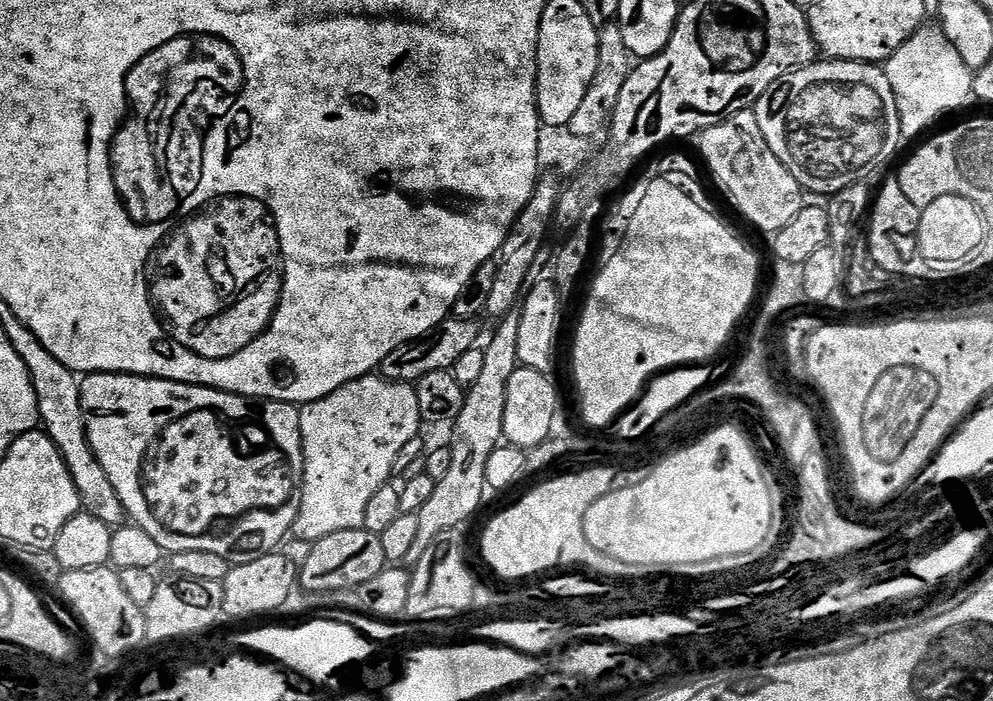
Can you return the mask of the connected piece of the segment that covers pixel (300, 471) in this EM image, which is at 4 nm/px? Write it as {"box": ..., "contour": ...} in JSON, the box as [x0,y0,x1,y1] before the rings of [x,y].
{"box":[80,372,304,538],"contour":[[[122,372],[85,375],[80,392],[87,415],[89,444],[109,475],[118,498],[146,494],[148,514],[142,518],[142,530],[162,526],[180,538],[222,538],[250,516],[276,514],[294,496],[302,496],[299,482],[304,476],[304,451],[297,405],[254,400],[213,388],[154,380],[150,376],[125,376]]]}

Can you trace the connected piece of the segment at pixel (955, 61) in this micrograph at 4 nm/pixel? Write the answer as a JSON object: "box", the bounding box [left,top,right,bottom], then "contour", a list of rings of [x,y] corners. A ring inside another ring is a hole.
{"box":[883,27,973,141],"contour":[[[939,27],[919,28],[909,40],[883,65],[900,115],[900,135],[905,141],[915,136],[923,137],[928,127],[935,120],[943,118],[947,112],[956,112],[964,108],[968,100],[973,99],[973,73],[962,62],[958,50],[945,38]]]}

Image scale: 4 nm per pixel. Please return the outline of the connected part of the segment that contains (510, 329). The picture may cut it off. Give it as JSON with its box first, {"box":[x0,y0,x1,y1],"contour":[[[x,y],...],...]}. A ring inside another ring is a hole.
{"box":[404,306,522,566],"contour":[[[517,306],[510,310],[495,325],[496,333],[483,345],[486,354],[486,366],[482,375],[475,380],[464,393],[462,414],[458,414],[455,424],[451,425],[452,440],[450,440],[451,465],[442,480],[436,482],[433,496],[422,506],[418,538],[414,546],[406,553],[404,564],[414,566],[422,562],[422,554],[426,554],[430,542],[444,532],[459,529],[480,508],[486,493],[486,462],[490,454],[504,440],[504,419],[506,418],[506,386],[510,386],[510,374],[521,367],[518,358],[518,322],[522,322],[522,310]]]}

